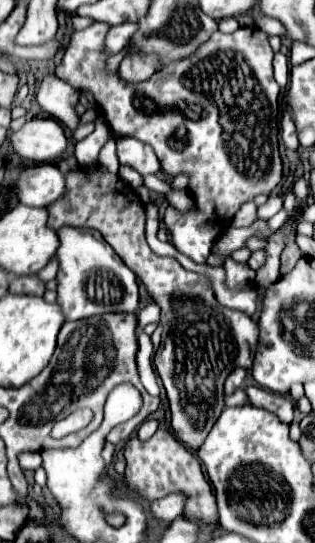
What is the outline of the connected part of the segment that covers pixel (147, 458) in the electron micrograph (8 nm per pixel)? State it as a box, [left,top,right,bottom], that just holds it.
[124,430,217,526]

